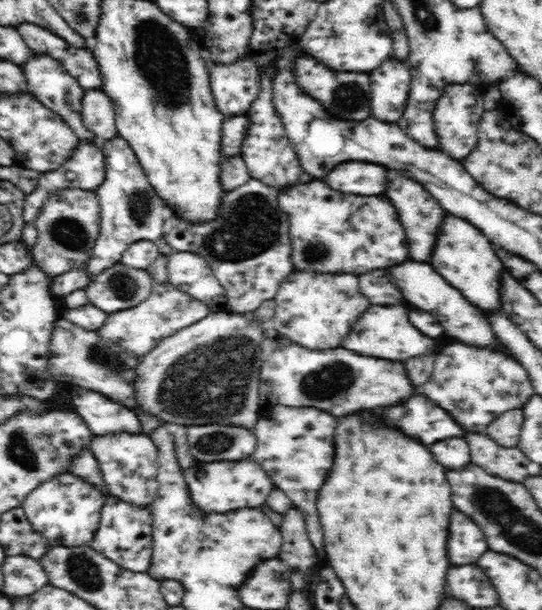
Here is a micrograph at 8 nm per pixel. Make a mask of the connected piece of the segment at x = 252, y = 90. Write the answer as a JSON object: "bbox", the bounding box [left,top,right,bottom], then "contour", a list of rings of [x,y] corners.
{"bbox":[206,54,261,117],"contour":[[[245,54],[231,65],[207,60],[206,63],[217,109],[226,117],[244,115],[261,89],[257,62]]]}

